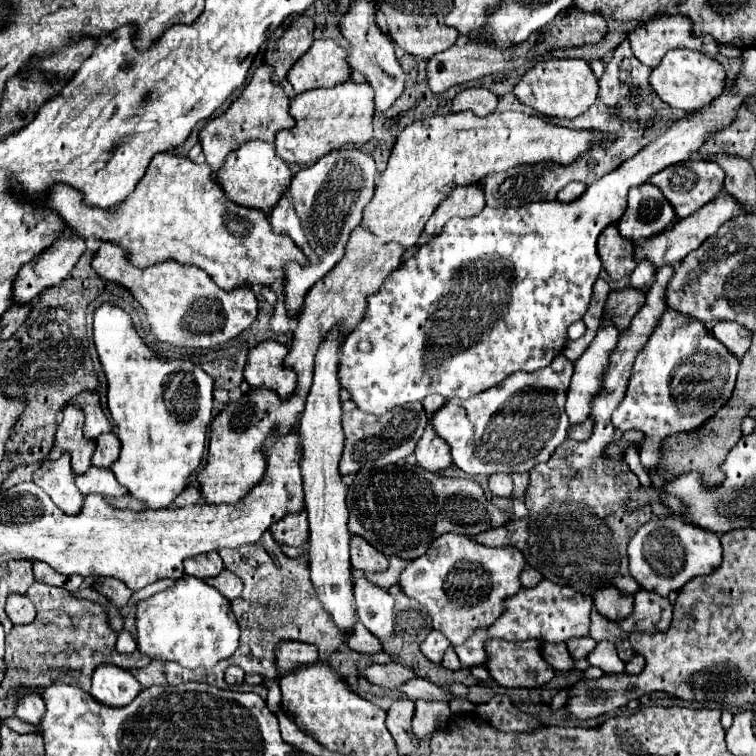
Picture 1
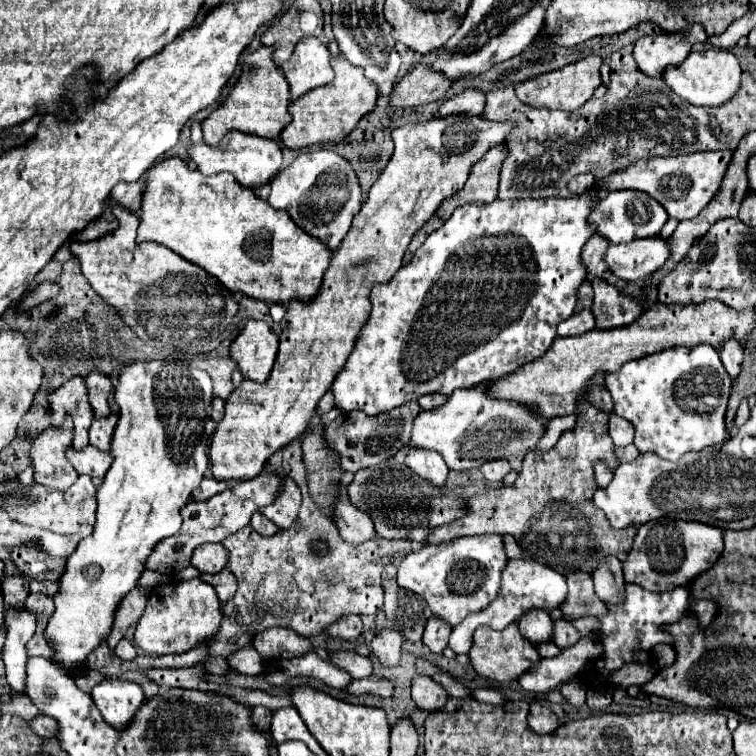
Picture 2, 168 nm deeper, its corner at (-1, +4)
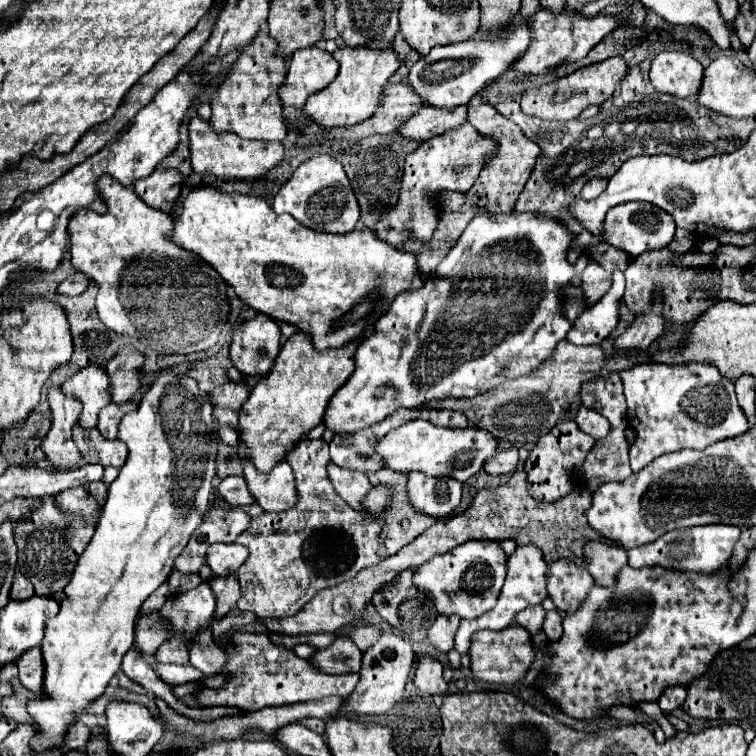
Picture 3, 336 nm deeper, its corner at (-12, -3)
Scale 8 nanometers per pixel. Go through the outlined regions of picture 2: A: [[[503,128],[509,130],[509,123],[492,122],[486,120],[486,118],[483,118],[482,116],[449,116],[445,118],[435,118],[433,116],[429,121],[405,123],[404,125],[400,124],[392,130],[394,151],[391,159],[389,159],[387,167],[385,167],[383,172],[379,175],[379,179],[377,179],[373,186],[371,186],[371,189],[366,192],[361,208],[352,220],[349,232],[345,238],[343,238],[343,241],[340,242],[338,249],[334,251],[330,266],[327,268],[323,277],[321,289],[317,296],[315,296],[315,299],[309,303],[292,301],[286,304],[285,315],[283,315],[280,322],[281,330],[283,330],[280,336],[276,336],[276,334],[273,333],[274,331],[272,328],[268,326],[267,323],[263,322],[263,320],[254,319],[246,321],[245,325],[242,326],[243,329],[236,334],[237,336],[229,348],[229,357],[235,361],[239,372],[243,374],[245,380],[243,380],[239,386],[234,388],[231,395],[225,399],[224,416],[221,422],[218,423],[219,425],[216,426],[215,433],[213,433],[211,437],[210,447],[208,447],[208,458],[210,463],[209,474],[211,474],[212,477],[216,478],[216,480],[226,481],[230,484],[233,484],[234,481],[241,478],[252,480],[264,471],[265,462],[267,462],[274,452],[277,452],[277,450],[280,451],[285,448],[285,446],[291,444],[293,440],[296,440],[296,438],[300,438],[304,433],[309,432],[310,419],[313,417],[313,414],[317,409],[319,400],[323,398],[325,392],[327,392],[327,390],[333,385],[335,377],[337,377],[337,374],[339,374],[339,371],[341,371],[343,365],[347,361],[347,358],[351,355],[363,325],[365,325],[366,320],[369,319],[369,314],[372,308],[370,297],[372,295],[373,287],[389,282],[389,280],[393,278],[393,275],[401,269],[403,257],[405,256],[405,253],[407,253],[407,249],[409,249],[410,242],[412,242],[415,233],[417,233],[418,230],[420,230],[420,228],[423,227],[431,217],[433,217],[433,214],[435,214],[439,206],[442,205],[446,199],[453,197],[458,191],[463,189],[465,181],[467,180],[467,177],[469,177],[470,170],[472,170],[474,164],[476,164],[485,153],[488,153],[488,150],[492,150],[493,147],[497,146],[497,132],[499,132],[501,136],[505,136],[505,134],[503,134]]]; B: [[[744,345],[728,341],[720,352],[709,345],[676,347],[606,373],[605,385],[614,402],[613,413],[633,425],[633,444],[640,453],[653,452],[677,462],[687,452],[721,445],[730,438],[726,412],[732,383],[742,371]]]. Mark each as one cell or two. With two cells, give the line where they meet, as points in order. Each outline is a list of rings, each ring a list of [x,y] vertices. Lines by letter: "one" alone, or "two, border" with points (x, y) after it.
A: two, border (278, 336), (276, 356), (268, 377), (261, 382), (248, 378), (245, 379)
B: two, border (719, 352), (720, 361), (732, 382)

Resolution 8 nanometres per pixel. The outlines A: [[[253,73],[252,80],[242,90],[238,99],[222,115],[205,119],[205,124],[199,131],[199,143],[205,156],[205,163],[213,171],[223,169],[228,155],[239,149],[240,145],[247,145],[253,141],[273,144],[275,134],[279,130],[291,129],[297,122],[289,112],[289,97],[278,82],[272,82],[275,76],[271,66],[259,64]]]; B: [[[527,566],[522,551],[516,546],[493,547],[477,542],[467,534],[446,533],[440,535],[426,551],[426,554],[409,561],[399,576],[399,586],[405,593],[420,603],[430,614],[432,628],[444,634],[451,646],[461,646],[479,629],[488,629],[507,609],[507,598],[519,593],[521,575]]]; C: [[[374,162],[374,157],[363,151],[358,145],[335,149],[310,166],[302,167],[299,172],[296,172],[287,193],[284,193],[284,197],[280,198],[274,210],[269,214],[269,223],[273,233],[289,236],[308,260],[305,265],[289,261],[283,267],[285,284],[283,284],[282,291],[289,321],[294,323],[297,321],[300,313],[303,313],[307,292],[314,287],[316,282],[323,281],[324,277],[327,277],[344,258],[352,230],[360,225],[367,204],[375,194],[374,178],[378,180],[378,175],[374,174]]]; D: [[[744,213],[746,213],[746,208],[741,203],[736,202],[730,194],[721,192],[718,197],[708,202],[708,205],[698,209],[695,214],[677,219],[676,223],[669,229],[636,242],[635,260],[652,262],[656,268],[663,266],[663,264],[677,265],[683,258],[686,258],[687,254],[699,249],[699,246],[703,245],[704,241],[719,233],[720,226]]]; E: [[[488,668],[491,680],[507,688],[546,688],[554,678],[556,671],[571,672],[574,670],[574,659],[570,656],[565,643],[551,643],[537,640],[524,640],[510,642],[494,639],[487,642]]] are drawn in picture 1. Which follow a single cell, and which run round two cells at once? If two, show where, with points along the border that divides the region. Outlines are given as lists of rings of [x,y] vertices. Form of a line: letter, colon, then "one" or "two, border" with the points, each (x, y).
A: one
B: one
C: one
D: one
E: two, border (543, 642), (541, 644), (541, 654), (555, 669)

